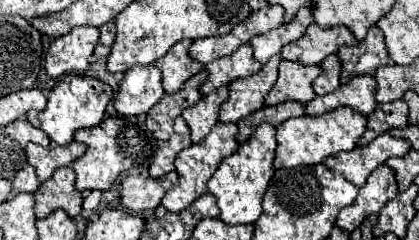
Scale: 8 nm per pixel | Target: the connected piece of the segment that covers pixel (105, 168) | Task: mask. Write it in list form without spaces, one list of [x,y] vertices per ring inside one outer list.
[[[109,116],[107,120],[103,120],[99,126],[93,126],[93,128],[77,130],[75,142],[83,142],[87,146],[87,152],[73,162],[73,170],[77,174],[75,188],[79,192],[109,190],[121,172],[125,172],[129,168],[145,166],[153,154],[147,134],[139,126],[127,122],[119,116]]]

